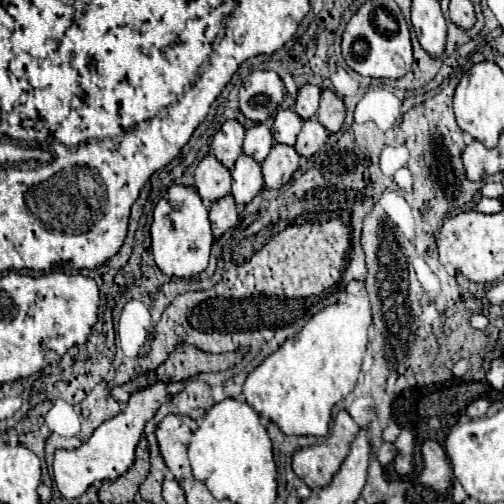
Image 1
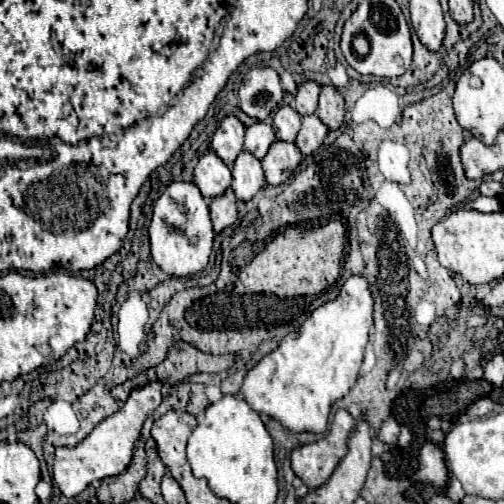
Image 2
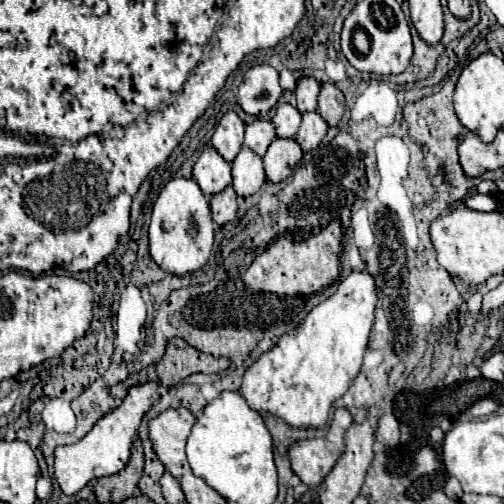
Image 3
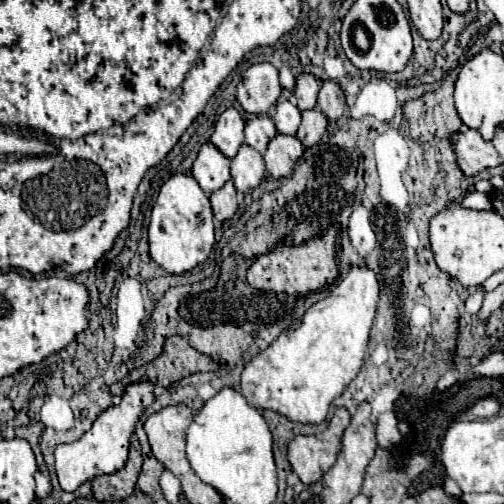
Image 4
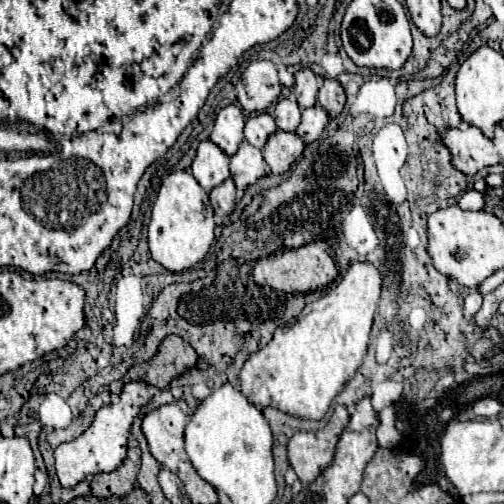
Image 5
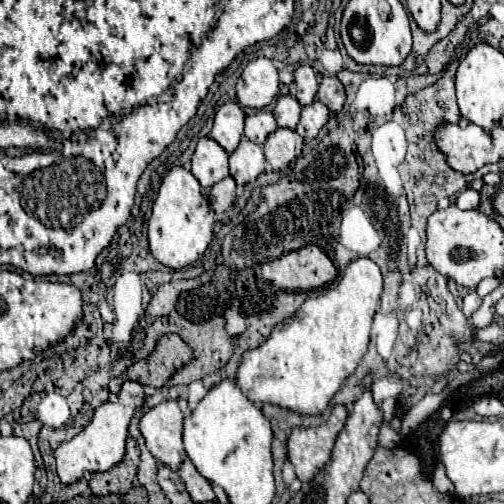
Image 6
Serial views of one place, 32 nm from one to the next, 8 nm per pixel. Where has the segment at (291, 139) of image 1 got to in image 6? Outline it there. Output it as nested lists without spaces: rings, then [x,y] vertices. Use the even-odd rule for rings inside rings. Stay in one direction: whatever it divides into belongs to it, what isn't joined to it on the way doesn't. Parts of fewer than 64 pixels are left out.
[[[292,94],[280,96],[276,100],[276,106],[274,106],[274,116],[276,116],[278,126],[296,128],[298,118],[300,118],[300,104],[298,104],[298,100]]]

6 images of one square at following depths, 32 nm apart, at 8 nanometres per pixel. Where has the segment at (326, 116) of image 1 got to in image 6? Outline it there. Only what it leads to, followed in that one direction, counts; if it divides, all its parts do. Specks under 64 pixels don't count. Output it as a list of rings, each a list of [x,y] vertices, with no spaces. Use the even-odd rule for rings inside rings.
[[[320,76],[320,88],[318,88],[318,100],[324,102],[330,112],[340,112],[346,100],[346,92],[342,82],[336,76]]]

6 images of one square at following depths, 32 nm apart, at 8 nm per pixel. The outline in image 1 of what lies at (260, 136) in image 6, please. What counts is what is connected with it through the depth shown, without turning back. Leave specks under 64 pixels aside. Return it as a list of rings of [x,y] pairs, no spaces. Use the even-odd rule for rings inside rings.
[[[254,124],[252,128],[246,130],[246,138],[244,138],[244,154],[252,156],[254,160],[262,162],[270,148],[274,144],[274,136],[272,130],[266,124]]]

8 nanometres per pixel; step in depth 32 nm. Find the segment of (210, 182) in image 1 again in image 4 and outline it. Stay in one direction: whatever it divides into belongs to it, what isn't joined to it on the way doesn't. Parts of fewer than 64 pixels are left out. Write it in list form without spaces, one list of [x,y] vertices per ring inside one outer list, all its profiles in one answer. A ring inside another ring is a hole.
[[[206,142],[194,160],[192,176],[206,194],[212,194],[230,180],[230,160],[214,144]]]

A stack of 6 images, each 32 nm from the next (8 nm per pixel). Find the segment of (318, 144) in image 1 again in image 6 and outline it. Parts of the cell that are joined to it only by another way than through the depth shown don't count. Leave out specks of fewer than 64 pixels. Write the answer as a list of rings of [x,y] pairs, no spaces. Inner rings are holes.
[[[314,100],[312,104],[302,108],[302,116],[296,126],[296,132],[300,132],[300,136],[306,142],[312,140],[312,138],[316,138],[320,128],[328,122],[328,116],[330,116],[330,110],[320,100]]]

